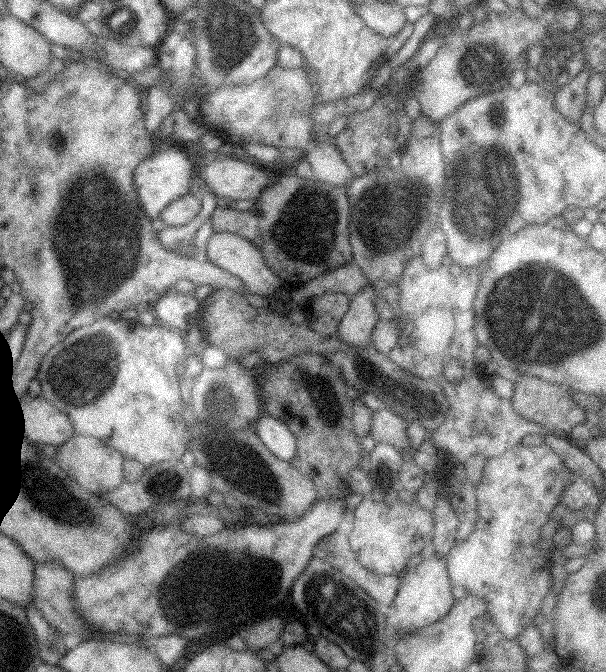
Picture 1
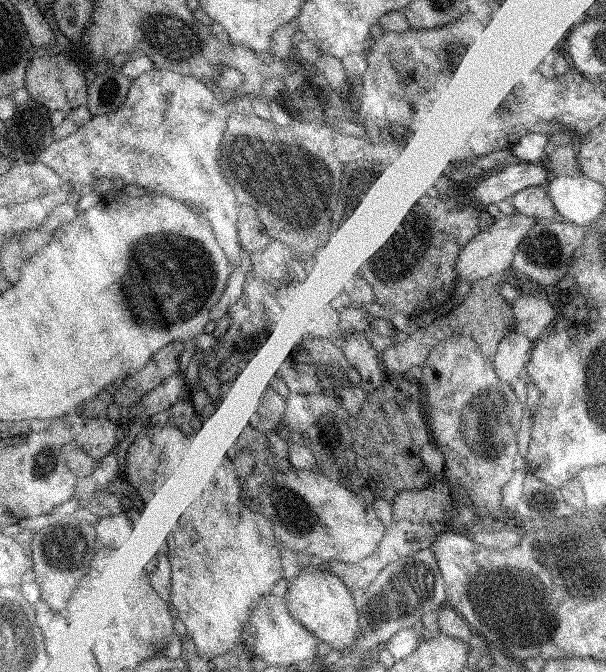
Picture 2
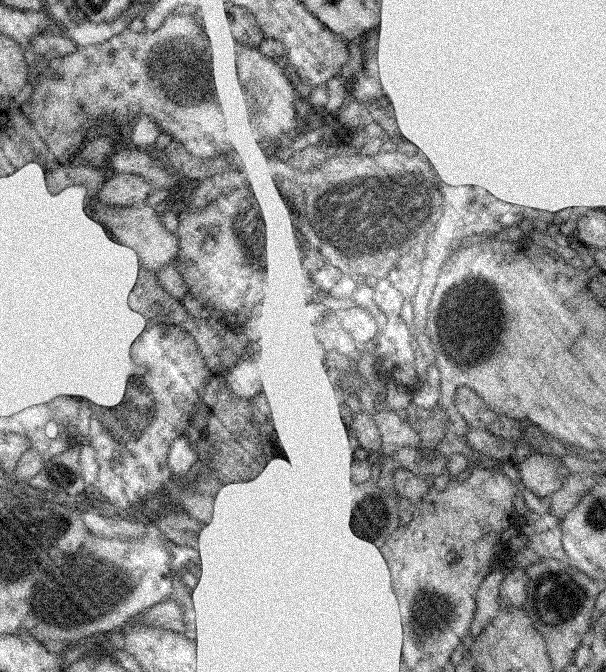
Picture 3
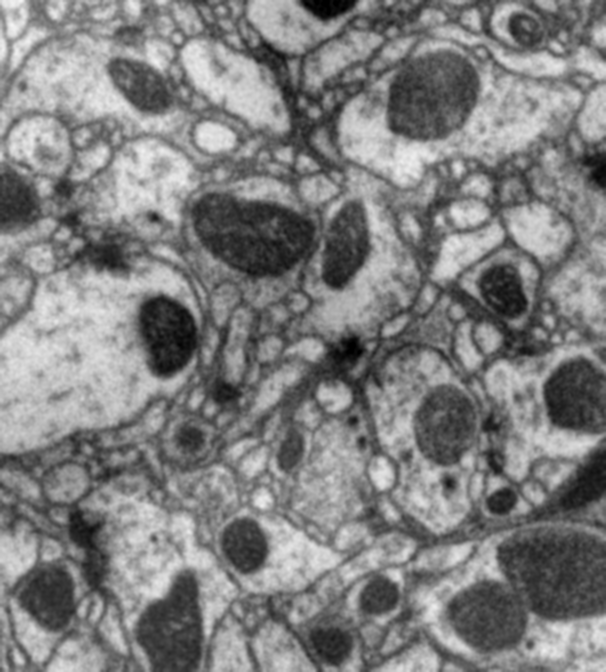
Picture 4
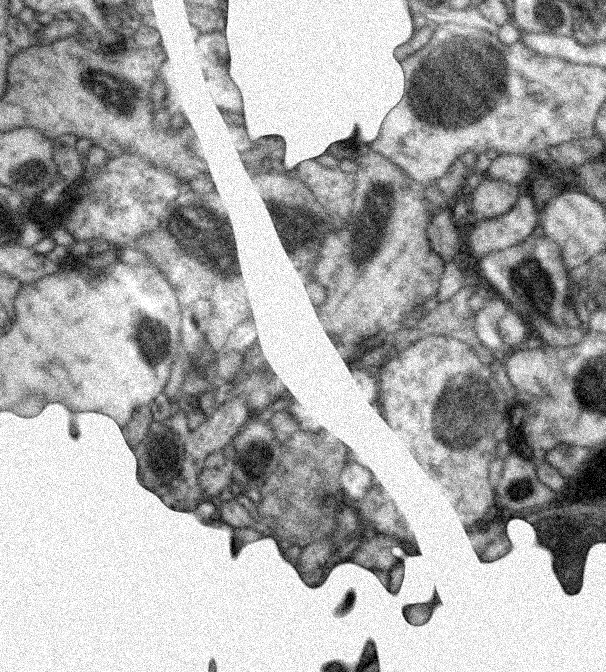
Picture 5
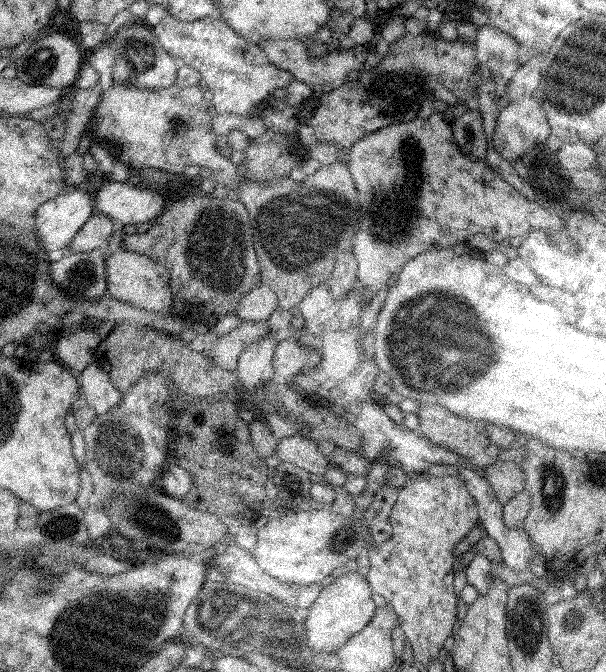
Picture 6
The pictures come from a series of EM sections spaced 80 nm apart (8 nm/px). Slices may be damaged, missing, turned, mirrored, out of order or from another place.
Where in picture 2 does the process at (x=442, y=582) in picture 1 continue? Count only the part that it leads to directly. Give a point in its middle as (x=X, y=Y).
(x=318, y=600)

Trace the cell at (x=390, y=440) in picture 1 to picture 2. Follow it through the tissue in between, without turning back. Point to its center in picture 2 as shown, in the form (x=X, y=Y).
(x=301, y=410)

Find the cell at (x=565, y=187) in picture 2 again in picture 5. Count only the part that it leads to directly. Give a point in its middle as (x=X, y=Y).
(x=576, y=222)

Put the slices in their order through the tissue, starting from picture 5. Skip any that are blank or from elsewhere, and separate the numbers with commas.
5, 4, 3, 2, 6, 1

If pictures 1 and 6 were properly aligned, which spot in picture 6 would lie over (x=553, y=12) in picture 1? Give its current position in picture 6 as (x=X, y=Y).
(x=454, y=35)

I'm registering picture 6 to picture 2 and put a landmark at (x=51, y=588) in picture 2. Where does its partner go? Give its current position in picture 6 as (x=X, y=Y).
(x=533, y=664)

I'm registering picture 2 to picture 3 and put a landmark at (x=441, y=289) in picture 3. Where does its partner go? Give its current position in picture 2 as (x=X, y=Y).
(x=215, y=245)

